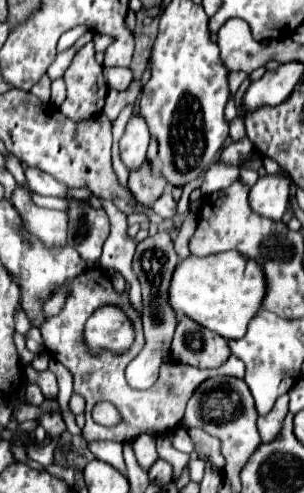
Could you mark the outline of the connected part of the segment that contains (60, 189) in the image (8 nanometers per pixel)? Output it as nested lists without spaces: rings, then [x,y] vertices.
[[[27,168],[25,178],[27,178],[27,186],[31,188],[31,192],[41,194],[41,196],[57,196],[57,198],[75,196],[77,199],[93,197],[87,188],[69,188],[39,168]]]

